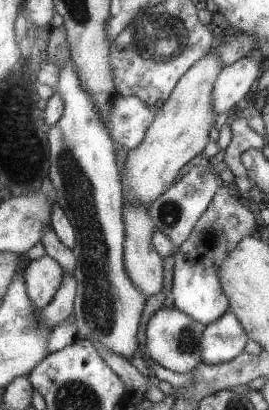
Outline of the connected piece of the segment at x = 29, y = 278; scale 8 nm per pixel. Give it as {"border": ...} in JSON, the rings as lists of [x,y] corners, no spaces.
{"border":[[[49,255],[29,260],[22,270],[27,296],[36,309],[42,309],[56,293],[64,270]]]}

